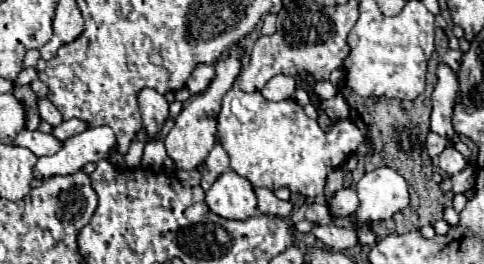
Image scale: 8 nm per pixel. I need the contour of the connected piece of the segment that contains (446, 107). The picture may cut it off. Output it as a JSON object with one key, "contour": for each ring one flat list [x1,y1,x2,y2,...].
{"contour":[[448,65,438,67,438,83,432,93,432,125,430,131,438,135,446,135,450,139,450,145,458,143,458,133,452,125,452,113,454,113,454,97,458,91,458,81,454,71]]}

